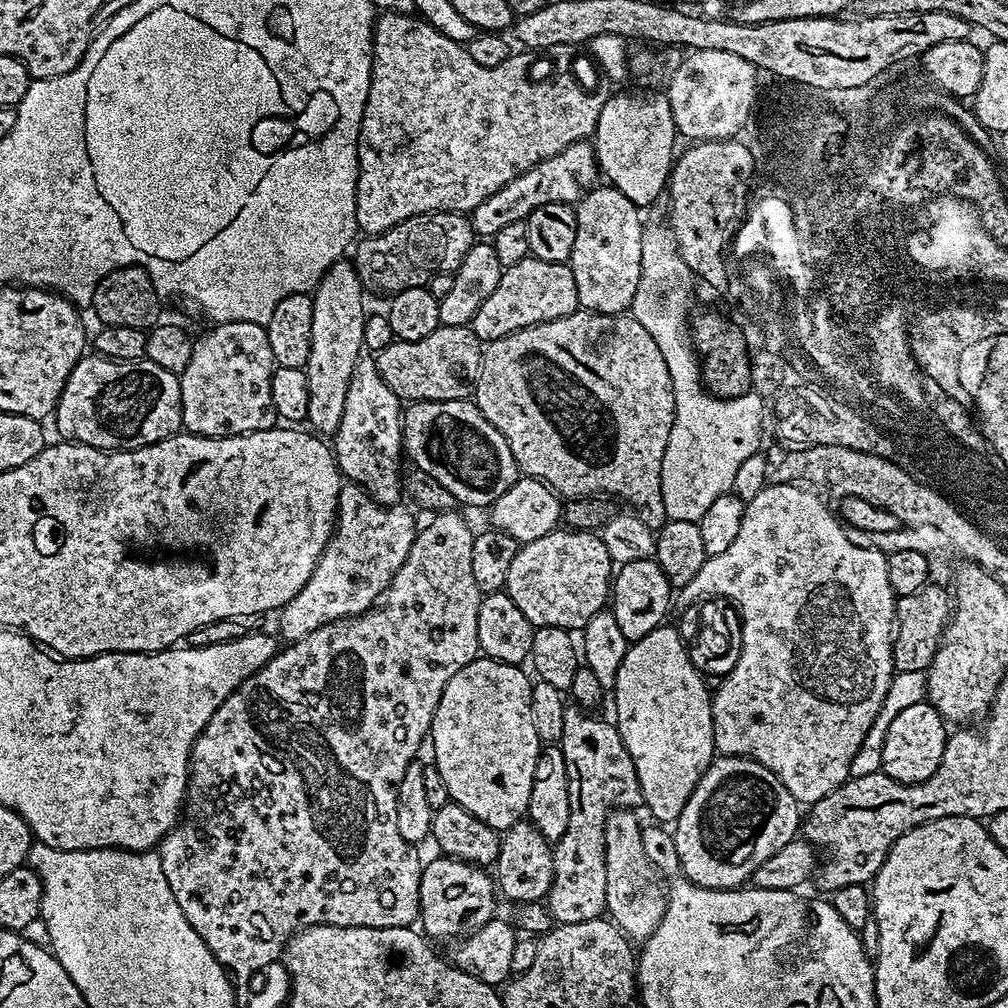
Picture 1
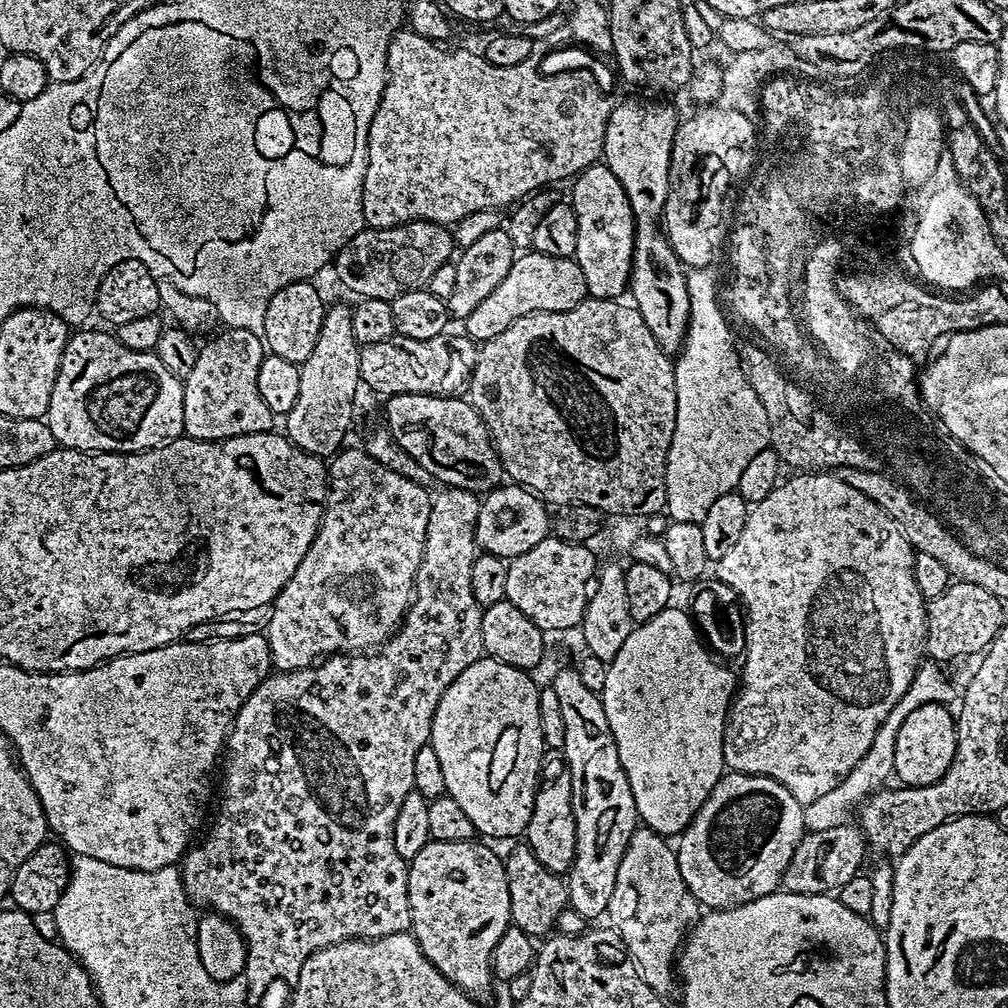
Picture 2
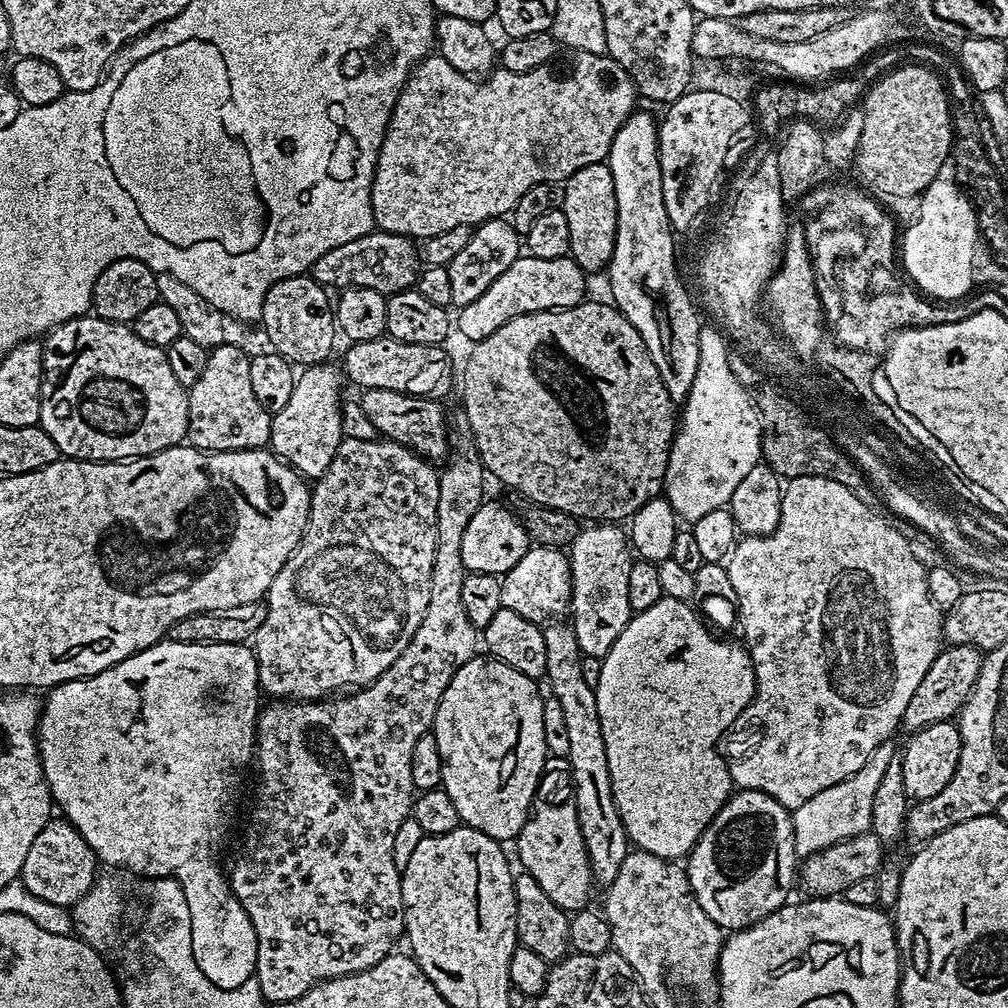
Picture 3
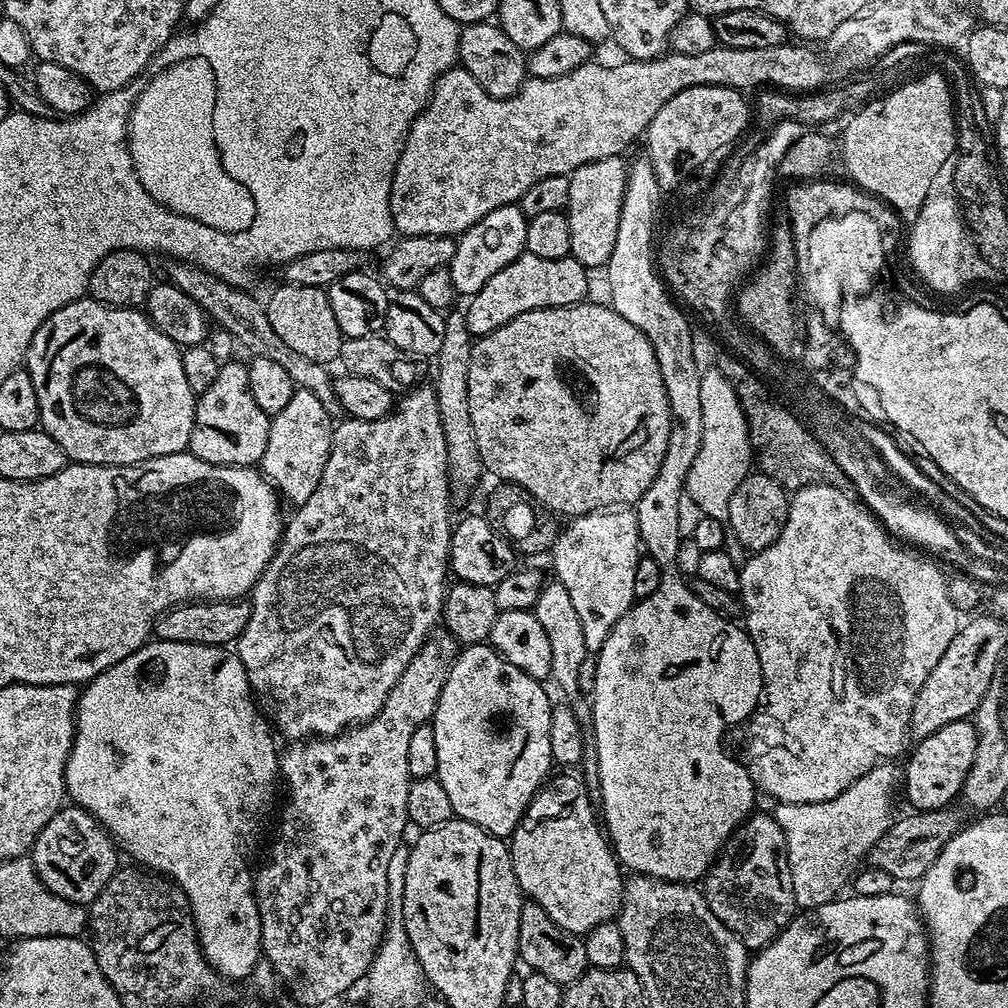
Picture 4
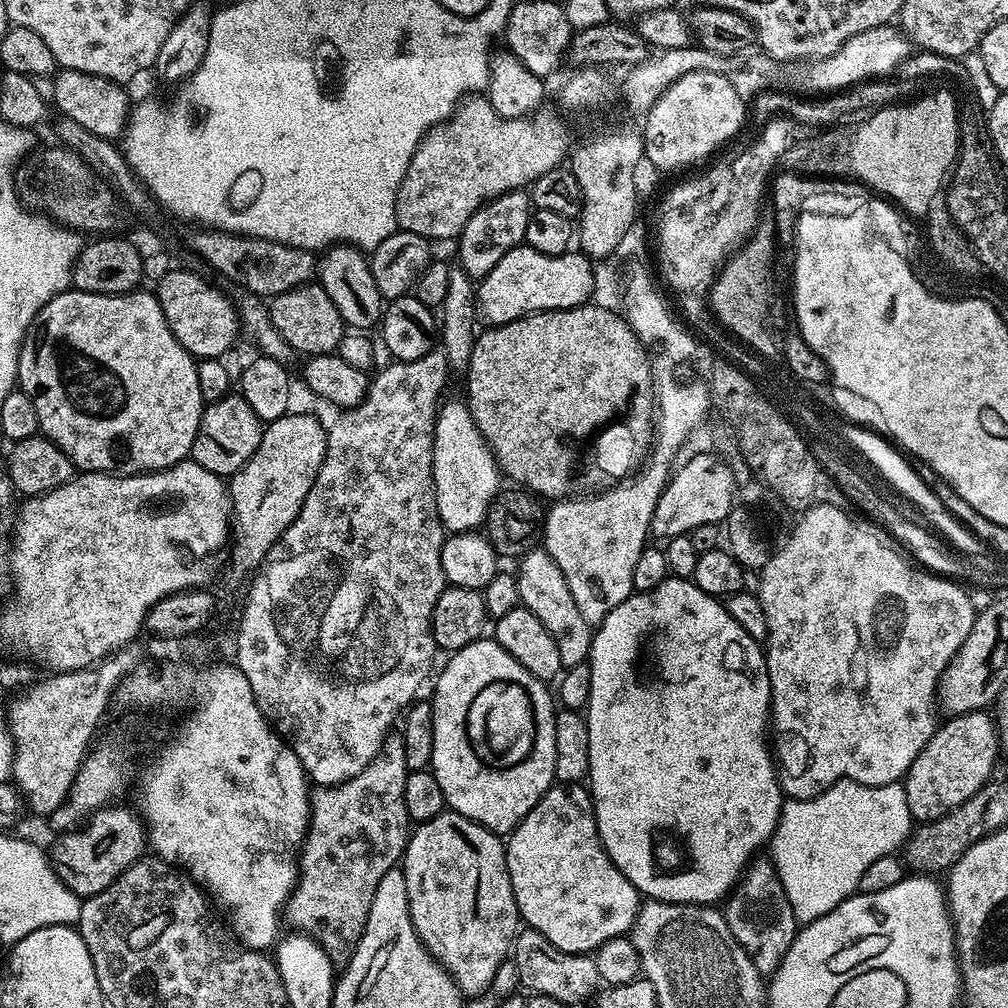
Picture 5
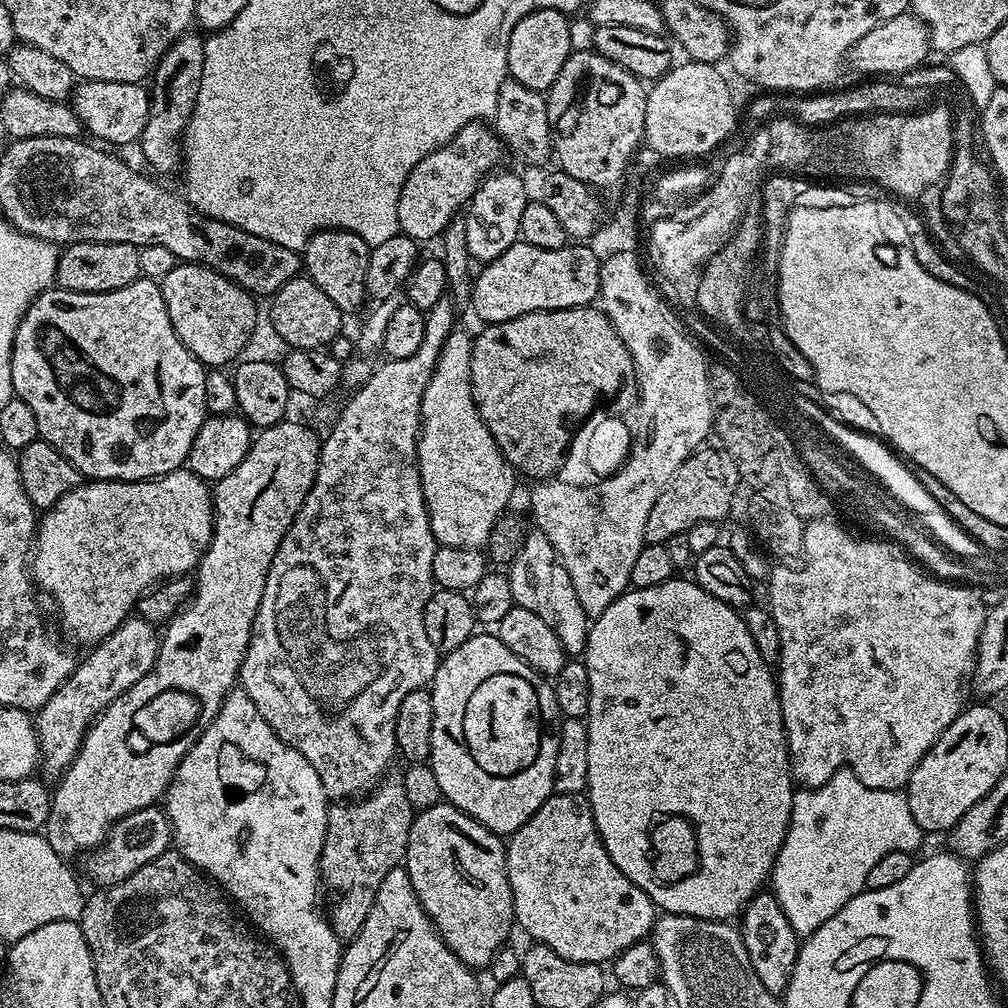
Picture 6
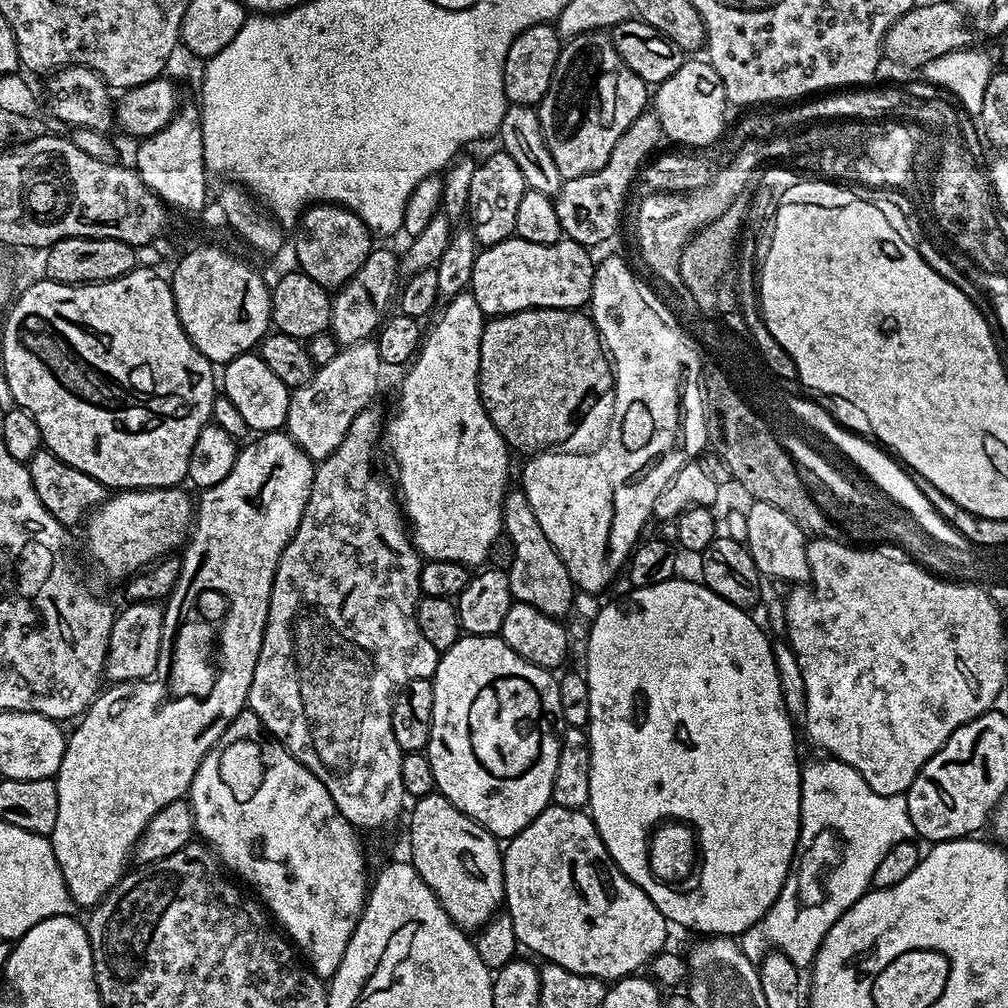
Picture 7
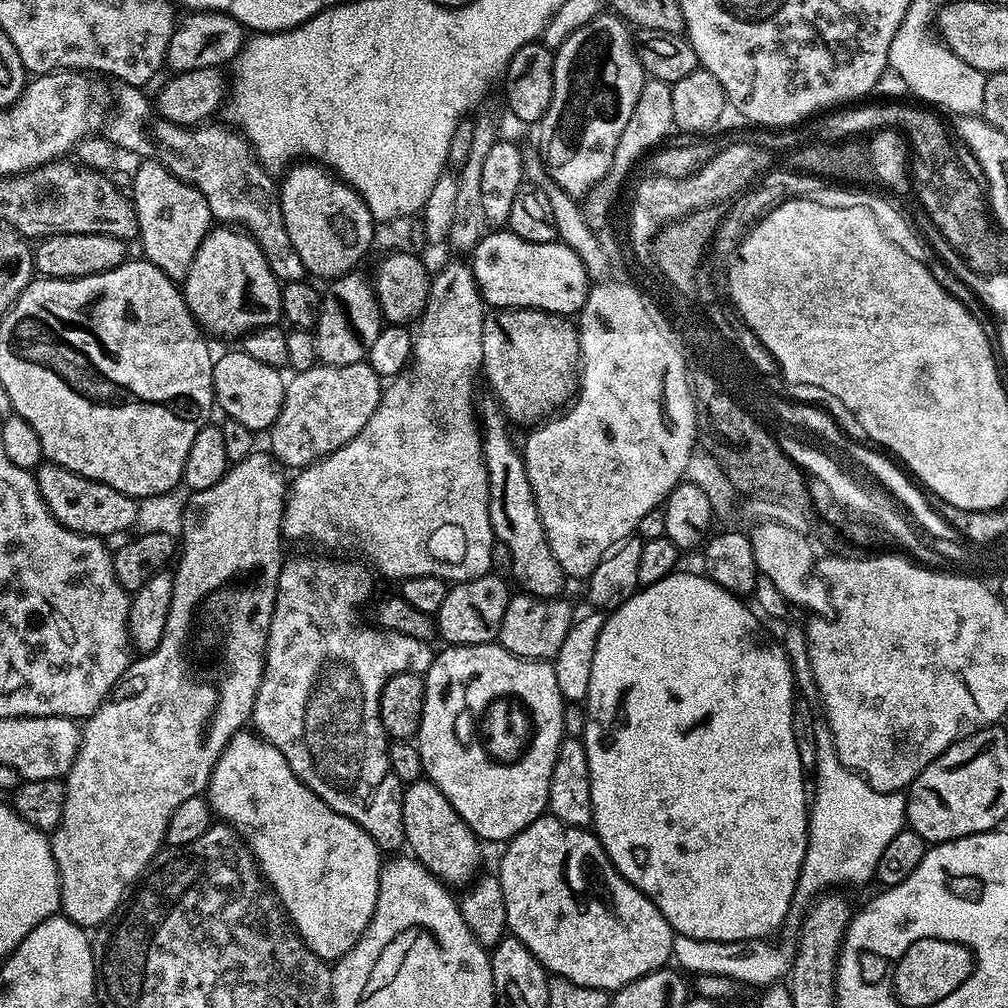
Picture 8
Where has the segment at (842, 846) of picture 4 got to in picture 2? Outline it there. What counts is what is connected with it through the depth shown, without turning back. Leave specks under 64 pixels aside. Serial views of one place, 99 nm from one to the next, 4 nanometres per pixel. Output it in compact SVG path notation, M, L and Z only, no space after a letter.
M936 662L921 663L917 667L906 694L902 694L902 698L896 703L894 710L890 710L890 714L886 714L886 722L882 722L882 726L878 726L878 734L874 734L874 742L870 746L870 750L866 750L866 754L862 754L858 766L854 766L854 770L850 770L850 774L846 774L846 778L842 778L842 782L838 782L838 786L834 786L834 790L829 790L828 793L822 794L822 798L803 805L804 826L807 831L830 830L834 826L845 823L851 817L848 816L851 812L853 815L854 810L859 809L873 792L881 791L893 779L894 742L898 738L898 730L902 730L902 722L906 722L906 717L912 711L918 710L918 706L944 704L952 696L952 688L948 685L947 678L940 673L940 668L941 665Z

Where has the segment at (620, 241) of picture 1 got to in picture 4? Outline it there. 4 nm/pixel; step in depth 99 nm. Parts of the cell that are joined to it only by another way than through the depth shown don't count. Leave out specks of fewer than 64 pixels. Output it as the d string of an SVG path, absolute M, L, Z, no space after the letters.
M611 156L598 162L590 162L586 166L578 166L568 177L570 182L570 198L566 215L570 222L570 253L572 259L583 264L589 270L603 269L614 250L614 238L618 238L618 214L622 214L622 198L628 181L628 164L621 157Z

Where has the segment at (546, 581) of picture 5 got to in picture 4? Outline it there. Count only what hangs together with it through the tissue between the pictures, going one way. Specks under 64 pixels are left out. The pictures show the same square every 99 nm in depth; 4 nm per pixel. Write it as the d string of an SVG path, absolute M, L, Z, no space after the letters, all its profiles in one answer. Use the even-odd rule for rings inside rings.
M558 582L545 583L536 599L534 611L547 640L550 641L551 683L556 683L569 696L565 697L571 701L572 710L578 722L583 726L591 725L592 705L587 699L581 698L582 693L578 686L578 666L582 666L582 662L586 662L590 653L586 646L586 638L582 635L582 622L578 618L574 601L570 599L566 586L562 586ZM578 698L584 700L576 700Z

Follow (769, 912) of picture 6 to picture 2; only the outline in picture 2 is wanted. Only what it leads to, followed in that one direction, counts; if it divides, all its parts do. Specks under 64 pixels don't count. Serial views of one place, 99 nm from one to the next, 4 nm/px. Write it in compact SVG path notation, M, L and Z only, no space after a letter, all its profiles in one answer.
M728 770L720 777L718 786L710 790L698 814L680 833L675 845L678 870L682 870L690 894L694 894L705 909L737 908L780 888L780 878L790 864L790 858L794 858L794 850L805 831L803 807L786 786L774 778Z

